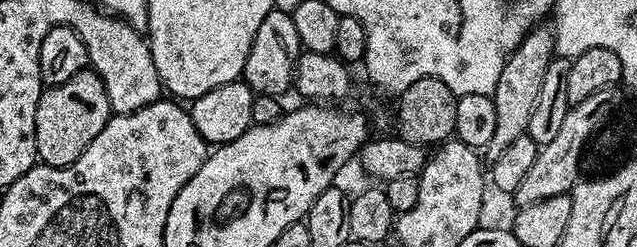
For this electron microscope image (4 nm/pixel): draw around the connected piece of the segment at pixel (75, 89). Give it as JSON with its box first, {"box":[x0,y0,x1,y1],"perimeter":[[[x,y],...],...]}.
{"box":[36,68,113,165],"perimeter":[[[91,68],[66,79],[66,83],[45,88],[38,96],[36,112],[36,156],[46,165],[73,165],[113,116],[108,92]]]}

